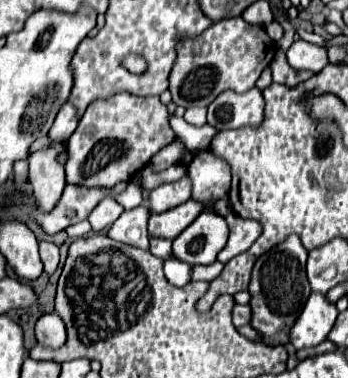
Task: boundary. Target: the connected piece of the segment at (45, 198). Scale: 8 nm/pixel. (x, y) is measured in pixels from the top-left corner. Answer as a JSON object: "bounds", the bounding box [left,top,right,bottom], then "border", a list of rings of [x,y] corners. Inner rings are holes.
{"bounds":[27,140,67,212],"border":[[[55,140],[51,148],[33,152],[27,158],[29,182],[39,212],[51,212],[61,200],[61,192],[67,184],[63,166],[57,162],[57,152],[61,152],[61,144],[67,144],[67,140]]]}

